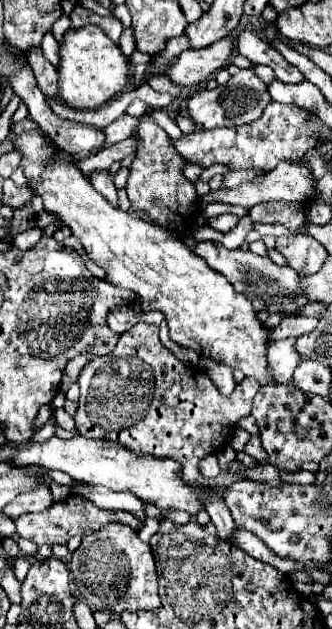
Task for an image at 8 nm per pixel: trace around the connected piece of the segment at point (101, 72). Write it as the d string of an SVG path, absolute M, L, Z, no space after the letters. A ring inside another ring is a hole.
M85 25L85 27L71 27L61 43L61 59L59 59L59 97L65 101L65 105L73 107L73 109L97 109L103 103L115 99L121 89L125 87L125 83L129 81L129 65L125 55L121 53L121 49L103 33L103 29L95 27L95 25Z

